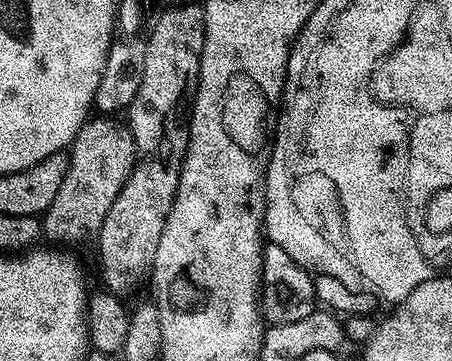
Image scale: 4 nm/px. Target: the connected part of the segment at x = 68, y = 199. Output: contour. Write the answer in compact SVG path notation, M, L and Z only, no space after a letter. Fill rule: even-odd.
M111 116L96 117L83 124L69 146L65 179L41 220L46 241L77 244L87 238L94 239L135 165L136 142L130 127Z

